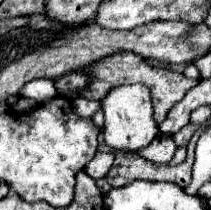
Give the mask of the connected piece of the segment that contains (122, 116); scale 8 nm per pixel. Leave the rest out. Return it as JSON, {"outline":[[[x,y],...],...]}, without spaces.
{"outline":[[[129,84],[129,86],[117,86],[107,92],[103,98],[103,112],[105,112],[105,142],[115,150],[129,150],[137,152],[139,148],[147,146],[157,134],[159,128],[153,120],[153,106],[151,106],[151,92],[149,88],[141,84]]]}

